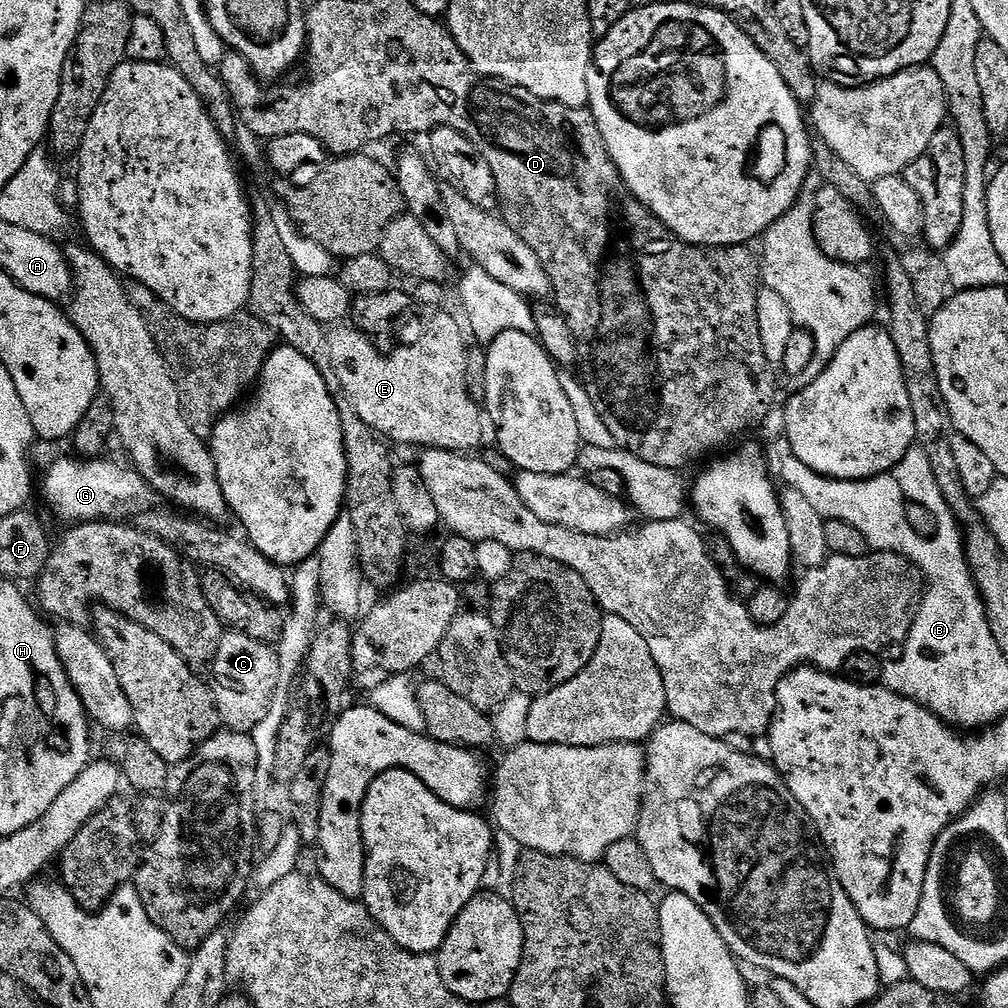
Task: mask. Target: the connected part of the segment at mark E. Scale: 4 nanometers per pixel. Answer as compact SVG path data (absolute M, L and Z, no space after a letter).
M436 316L428 333L417 344L409 348L397 347L391 354L385 354L376 348L354 326L336 326L328 332L328 353L342 382L344 397L354 406L358 418L366 422L385 441L396 444L417 444L417 449L441 448L447 452L465 454L476 450L484 436L486 420L477 401L470 398L466 390L466 358L469 345L464 344L465 329L452 316Z

